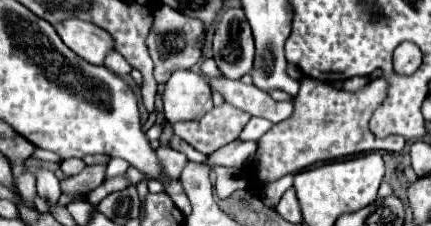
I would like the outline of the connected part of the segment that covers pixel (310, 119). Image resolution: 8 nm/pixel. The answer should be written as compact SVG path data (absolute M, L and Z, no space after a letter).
M304 78L298 96L294 98L294 114L284 122L274 124L262 138L254 156L254 176L260 186L270 184L286 174L296 174L316 162L332 162L338 158L362 152L402 152L406 140L402 136L376 138L370 128L370 116L386 98L386 80L370 80L358 92L334 90L324 82Z

